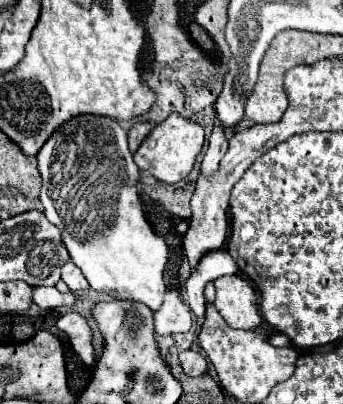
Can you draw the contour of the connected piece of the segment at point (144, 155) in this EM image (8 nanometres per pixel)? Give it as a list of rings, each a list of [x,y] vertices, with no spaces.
[[[172,113],[166,121],[162,121],[150,131],[150,135],[136,151],[134,161],[142,171],[154,175],[164,183],[178,183],[186,179],[188,173],[192,171],[194,161],[202,151],[202,145],[204,145],[204,127],[190,119],[184,119],[180,113]]]

